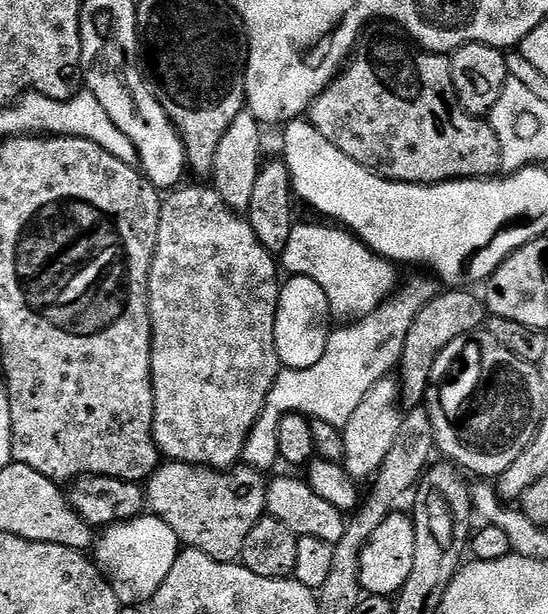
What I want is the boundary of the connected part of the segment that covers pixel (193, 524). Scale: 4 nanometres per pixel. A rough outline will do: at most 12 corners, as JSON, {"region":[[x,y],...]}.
{"region":[[164,462],[146,508],[184,548],[234,564],[265,473]]}

